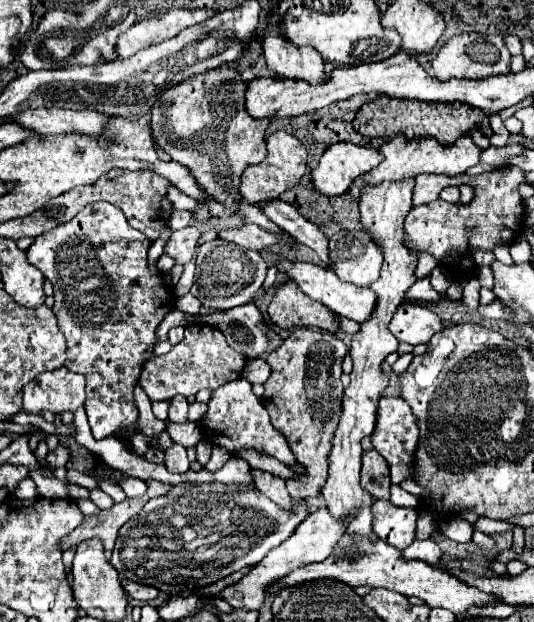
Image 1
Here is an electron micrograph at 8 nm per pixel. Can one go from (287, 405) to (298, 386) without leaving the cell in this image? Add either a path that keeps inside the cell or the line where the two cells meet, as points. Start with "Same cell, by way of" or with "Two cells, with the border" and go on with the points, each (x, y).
Same cell, by way of (294, 398)

